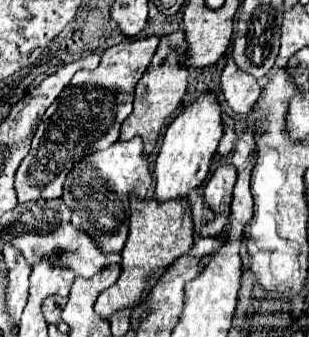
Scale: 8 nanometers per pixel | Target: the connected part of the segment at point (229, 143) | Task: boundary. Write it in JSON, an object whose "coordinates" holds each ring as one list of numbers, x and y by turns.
{"coordinates":[[225,127,225,135,223,135,223,141,221,141,217,153,223,155,223,157,227,157,233,149,235,149,235,133,233,133,231,127]]}

